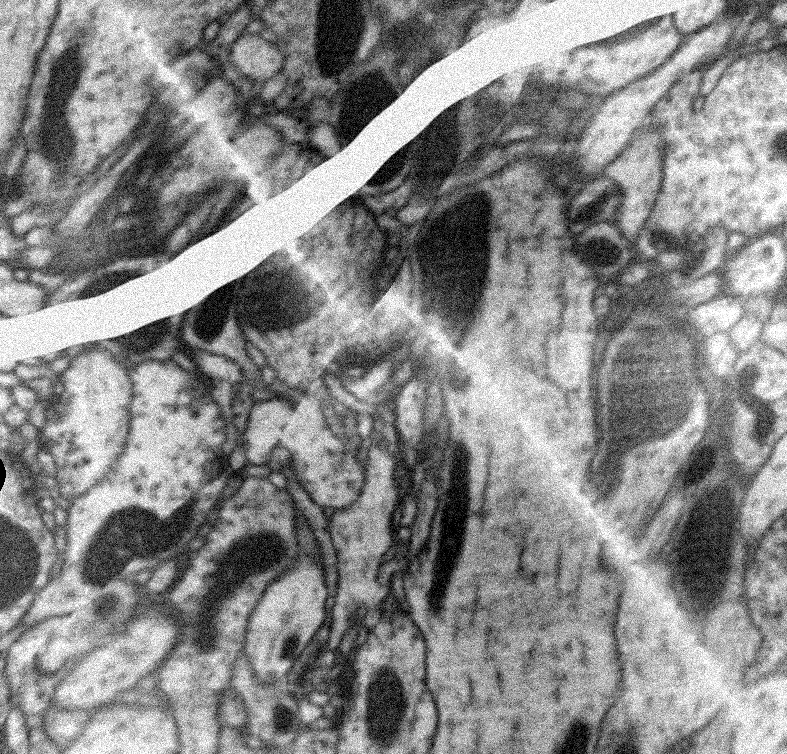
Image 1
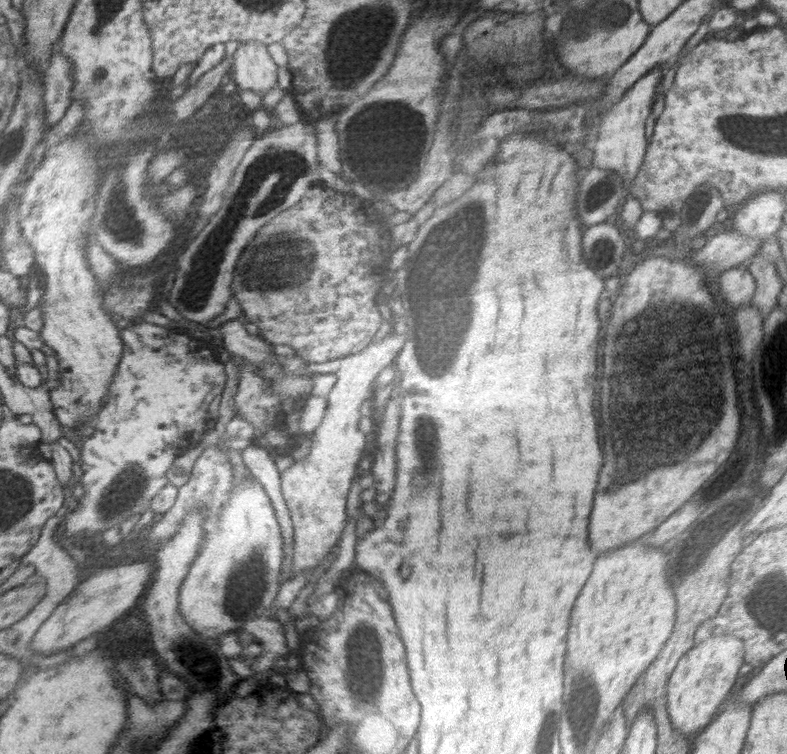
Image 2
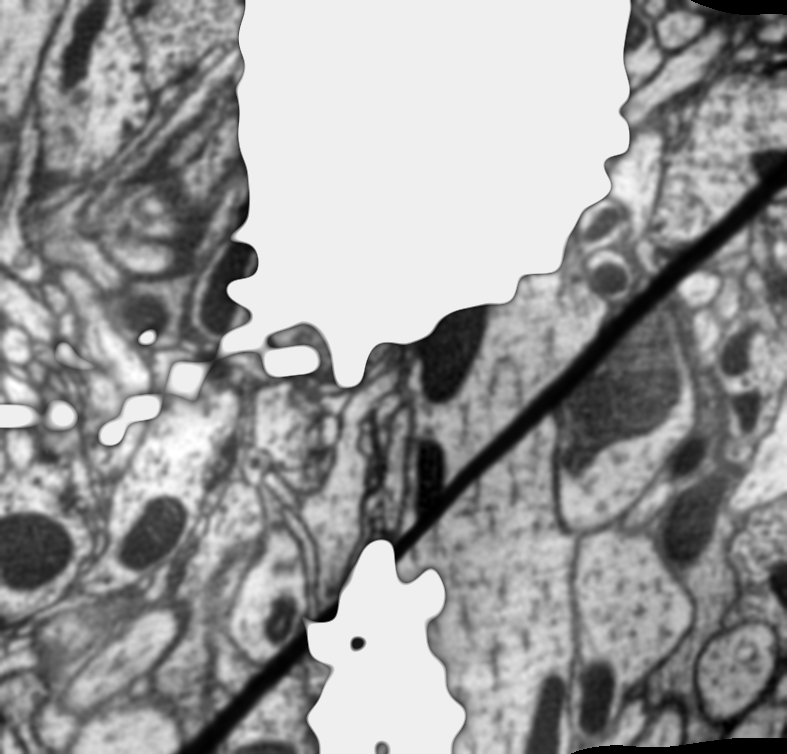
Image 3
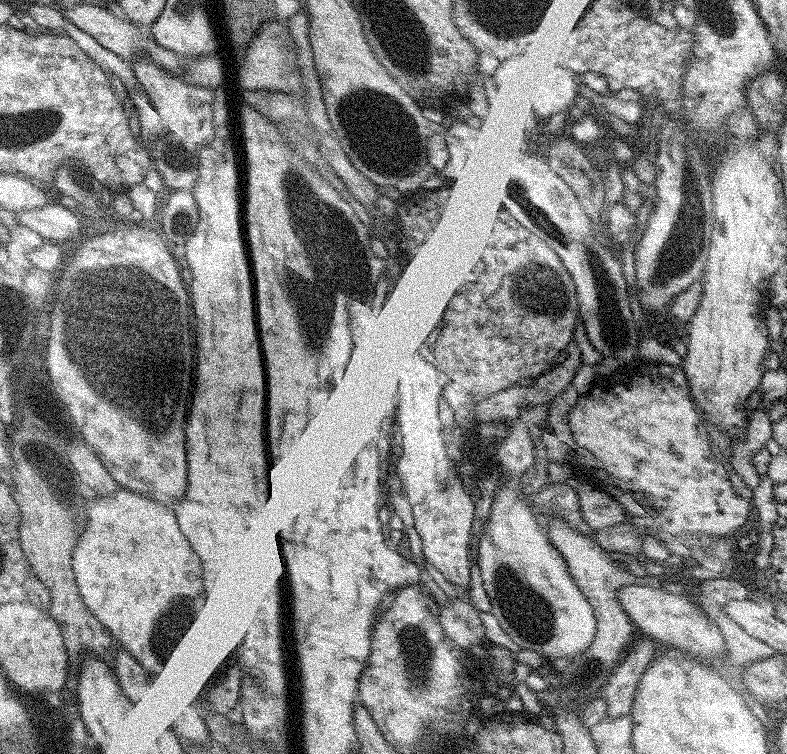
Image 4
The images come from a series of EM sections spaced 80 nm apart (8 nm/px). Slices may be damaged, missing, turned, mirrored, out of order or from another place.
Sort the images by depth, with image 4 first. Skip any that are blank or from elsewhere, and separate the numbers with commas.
4, 2, 3, 1

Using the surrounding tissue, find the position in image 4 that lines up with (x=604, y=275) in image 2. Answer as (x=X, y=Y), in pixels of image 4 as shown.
(x=181, y=243)

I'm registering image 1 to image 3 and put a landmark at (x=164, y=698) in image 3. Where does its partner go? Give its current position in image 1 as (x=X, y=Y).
(x=170, y=695)

